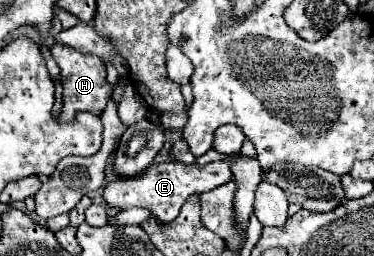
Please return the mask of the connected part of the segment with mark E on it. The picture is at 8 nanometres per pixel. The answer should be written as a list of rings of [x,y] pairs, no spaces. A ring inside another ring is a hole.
[[[169,161],[169,163],[153,163],[141,175],[135,175],[129,179],[115,179],[109,185],[105,185],[103,191],[105,191],[107,203],[111,207],[119,207],[119,209],[145,207],[159,221],[171,223],[179,215],[183,203],[189,197],[211,191],[217,185],[229,183],[231,179],[233,179],[233,171],[231,171],[229,161],[215,161],[215,163],[207,163],[207,165],[185,165],[185,163]]]

